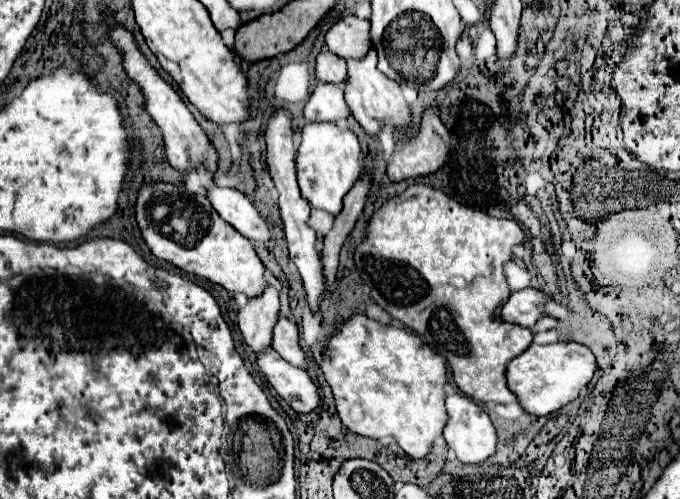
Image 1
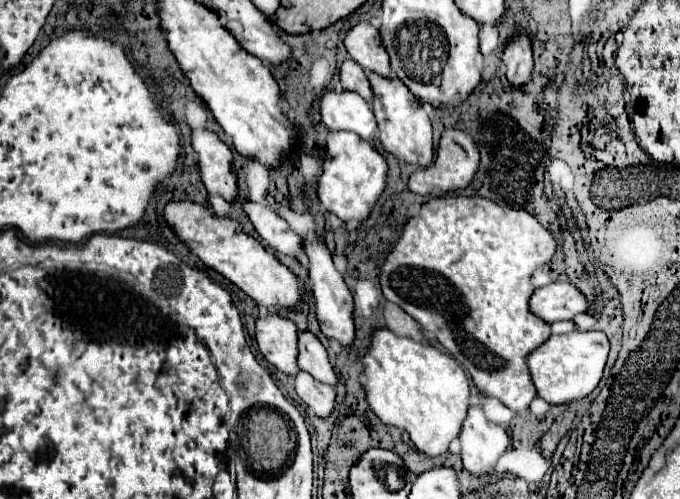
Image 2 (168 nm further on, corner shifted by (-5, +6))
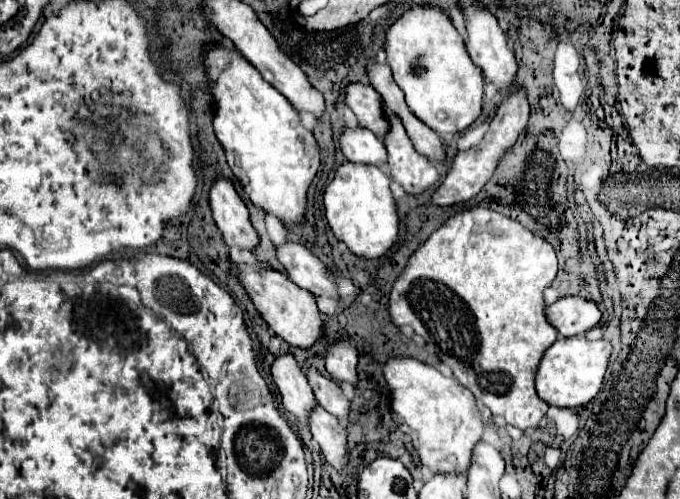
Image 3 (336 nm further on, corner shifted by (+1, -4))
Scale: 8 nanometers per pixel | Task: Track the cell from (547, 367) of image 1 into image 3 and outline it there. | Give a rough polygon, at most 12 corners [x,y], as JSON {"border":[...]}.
{"border":[[557,338],[541,358],[537,396],[577,408],[597,396],[611,344]]}

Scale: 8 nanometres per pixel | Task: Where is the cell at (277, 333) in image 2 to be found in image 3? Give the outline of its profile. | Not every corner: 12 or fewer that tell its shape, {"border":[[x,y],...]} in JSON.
{"border":[[293,354],[275,356],[273,382],[283,406],[305,424],[317,406]]}

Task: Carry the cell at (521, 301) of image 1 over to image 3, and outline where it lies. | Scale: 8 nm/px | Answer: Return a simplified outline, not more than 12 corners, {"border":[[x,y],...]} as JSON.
{"border":[[563,296],[545,308],[561,336],[579,336],[599,322],[591,300]]}

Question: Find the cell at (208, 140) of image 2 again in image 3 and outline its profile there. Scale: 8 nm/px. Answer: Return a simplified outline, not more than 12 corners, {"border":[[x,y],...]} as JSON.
{"border":[[215,176],[209,206],[227,244],[257,246],[231,178]]}

